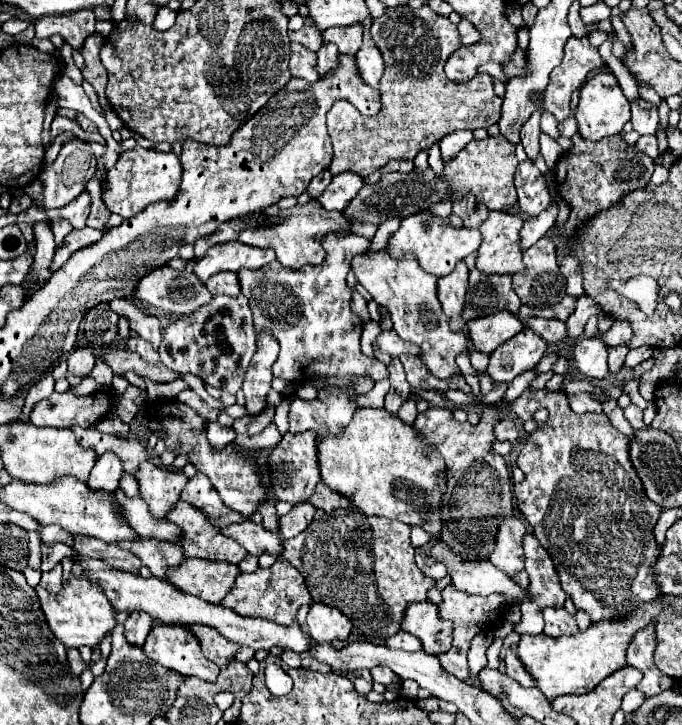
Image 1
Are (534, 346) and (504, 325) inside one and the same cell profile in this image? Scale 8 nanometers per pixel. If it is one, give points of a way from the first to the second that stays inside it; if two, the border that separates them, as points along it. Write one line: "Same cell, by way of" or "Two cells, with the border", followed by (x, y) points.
Two cells, with the border (489, 355), (493, 350), (501, 347), (501, 344), (520, 334), (526, 327)

